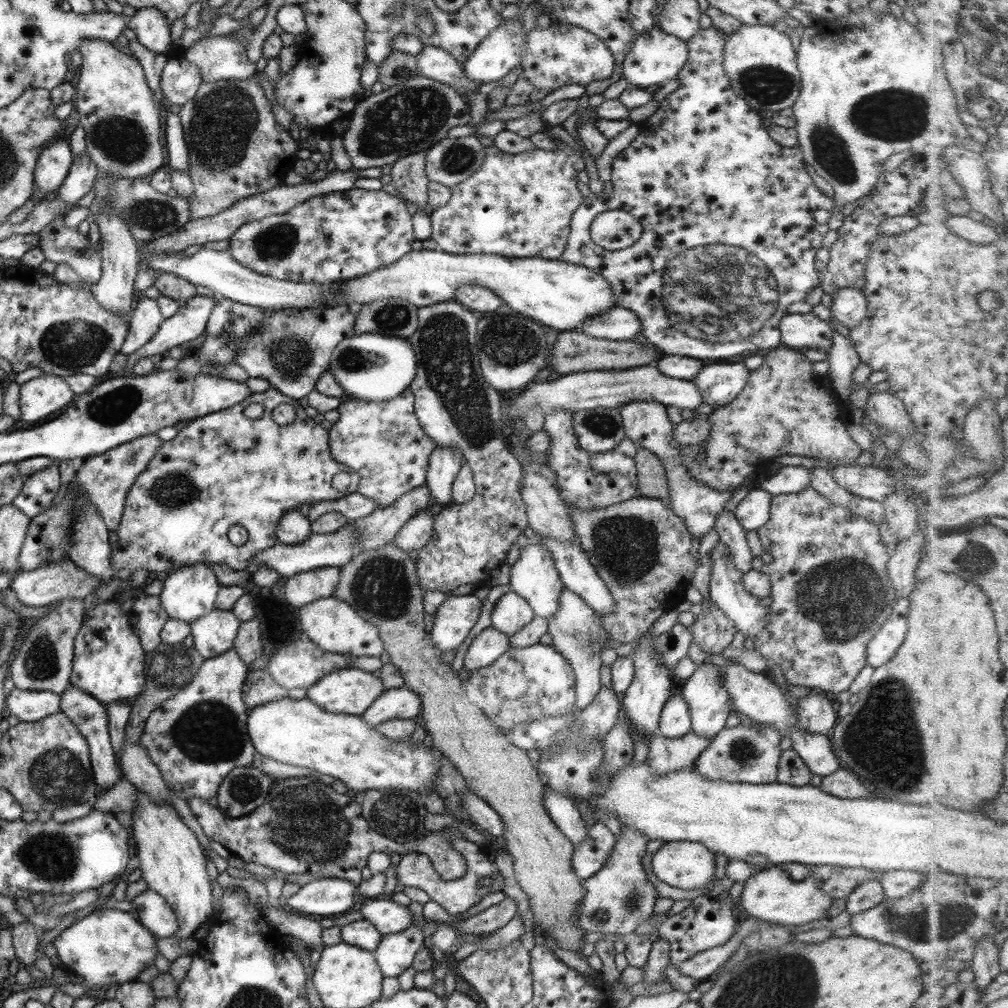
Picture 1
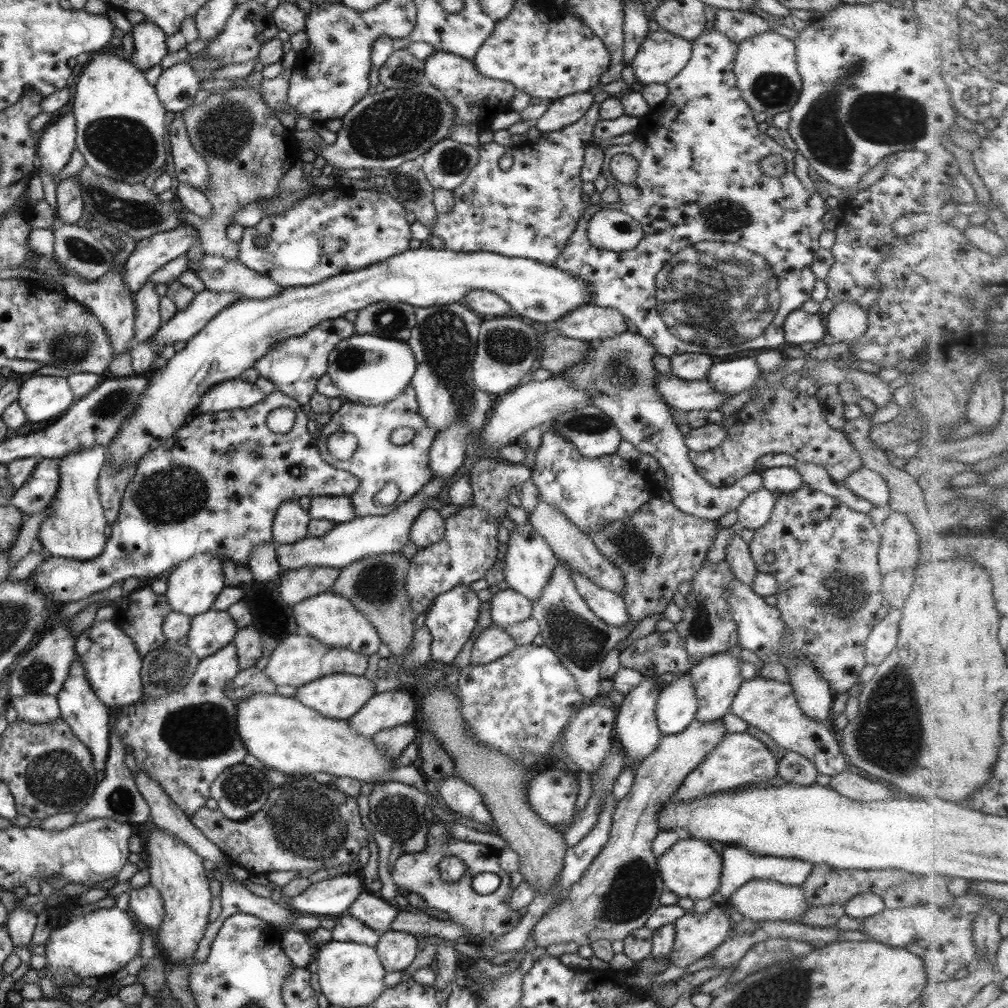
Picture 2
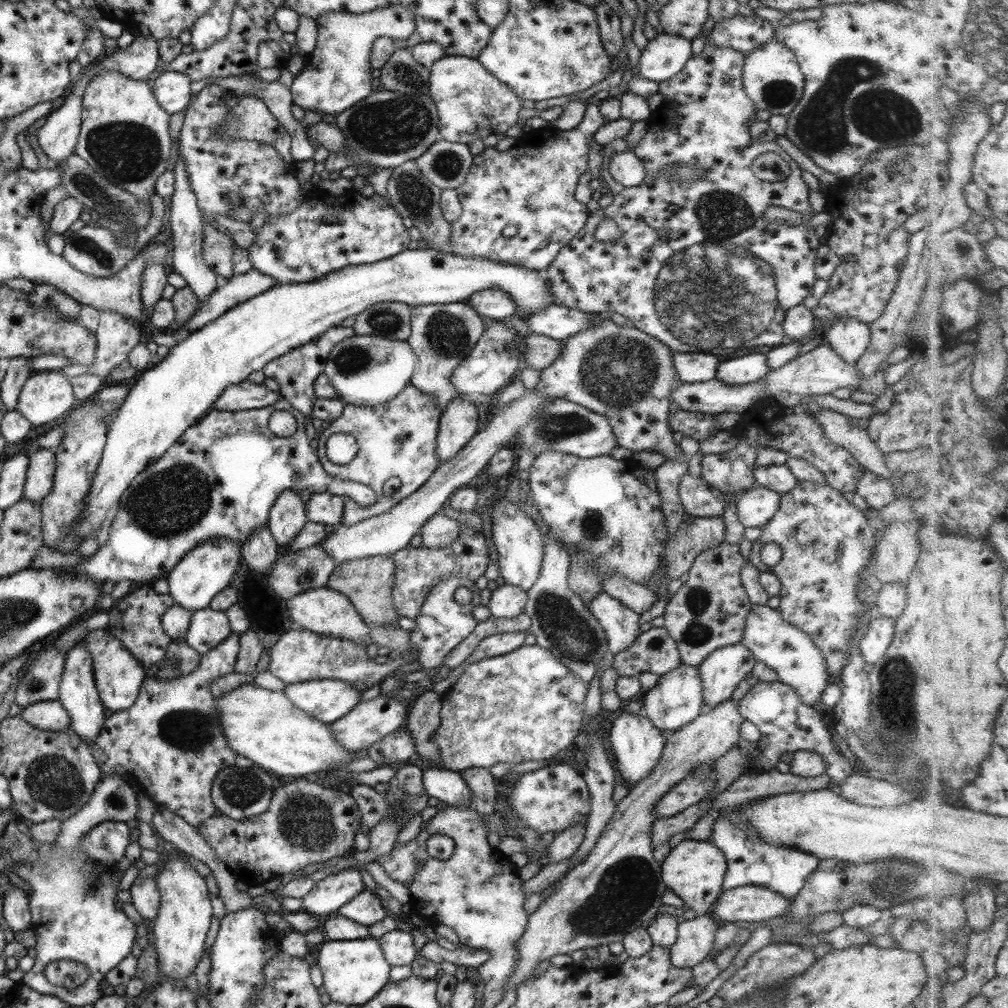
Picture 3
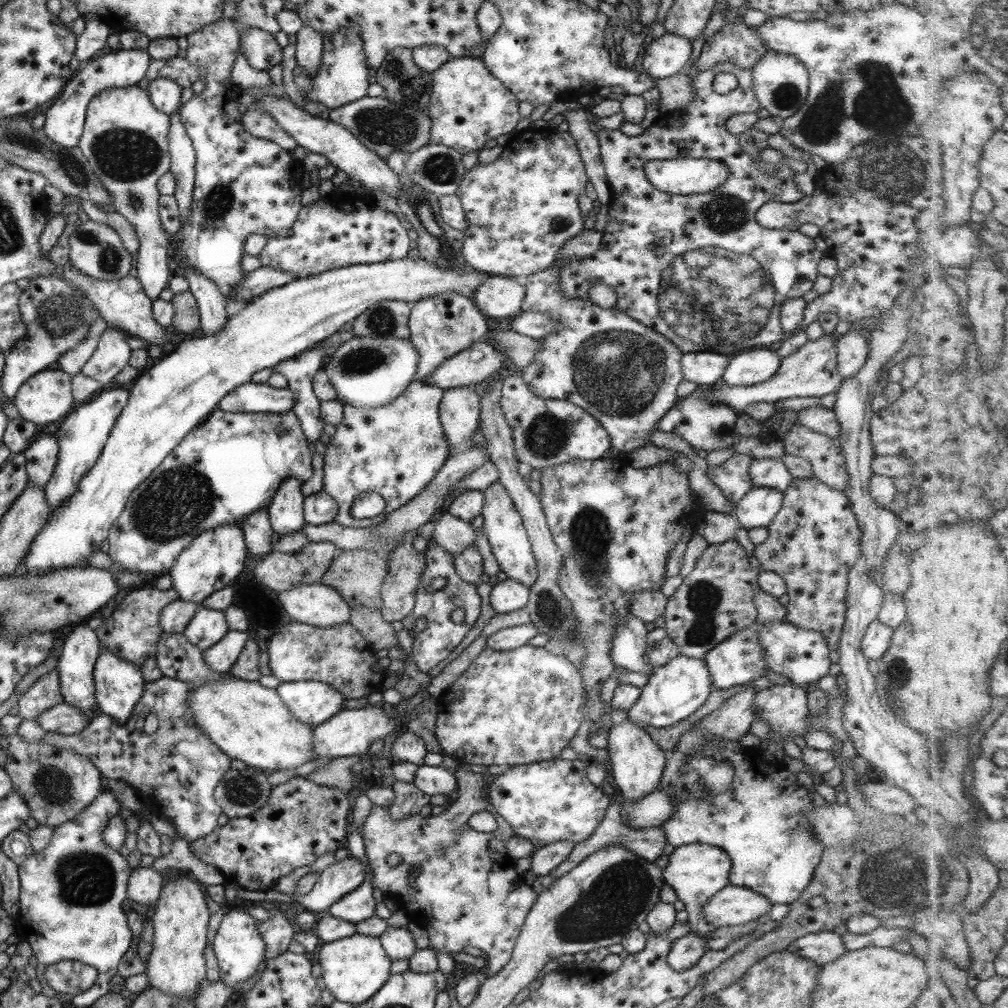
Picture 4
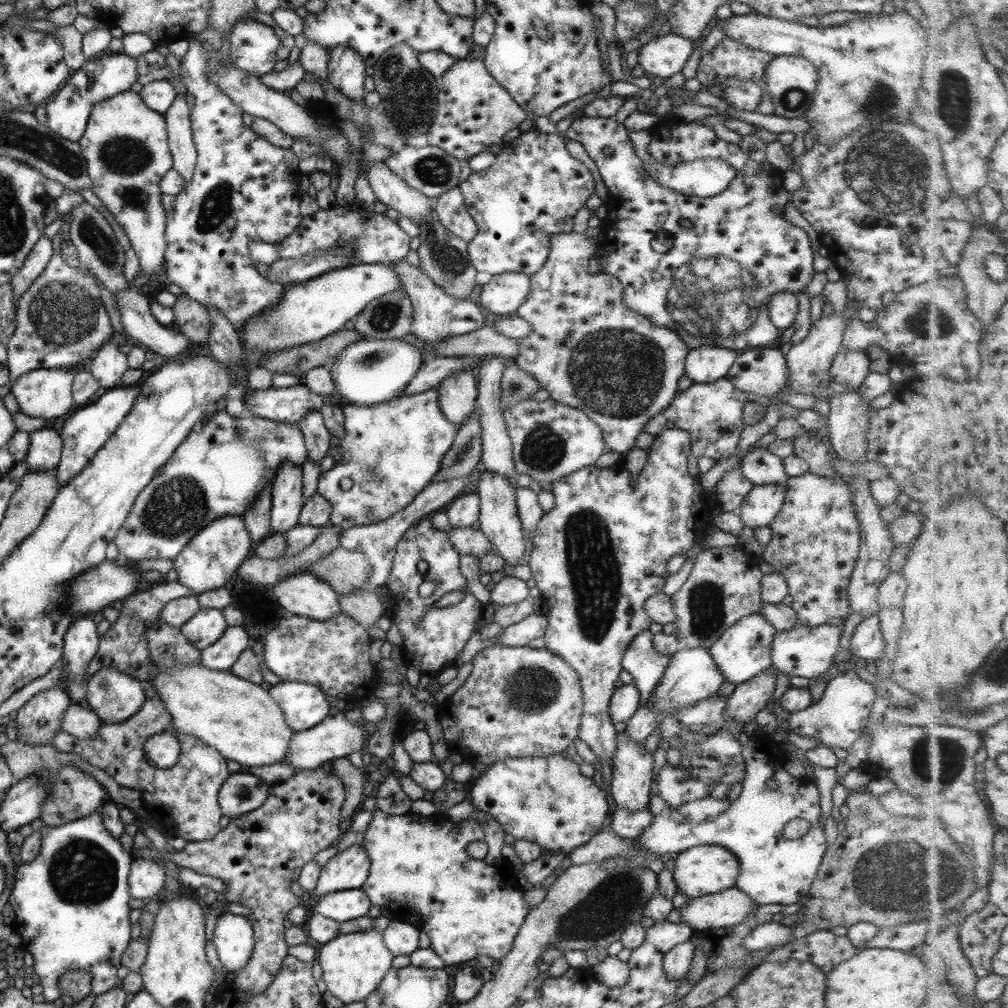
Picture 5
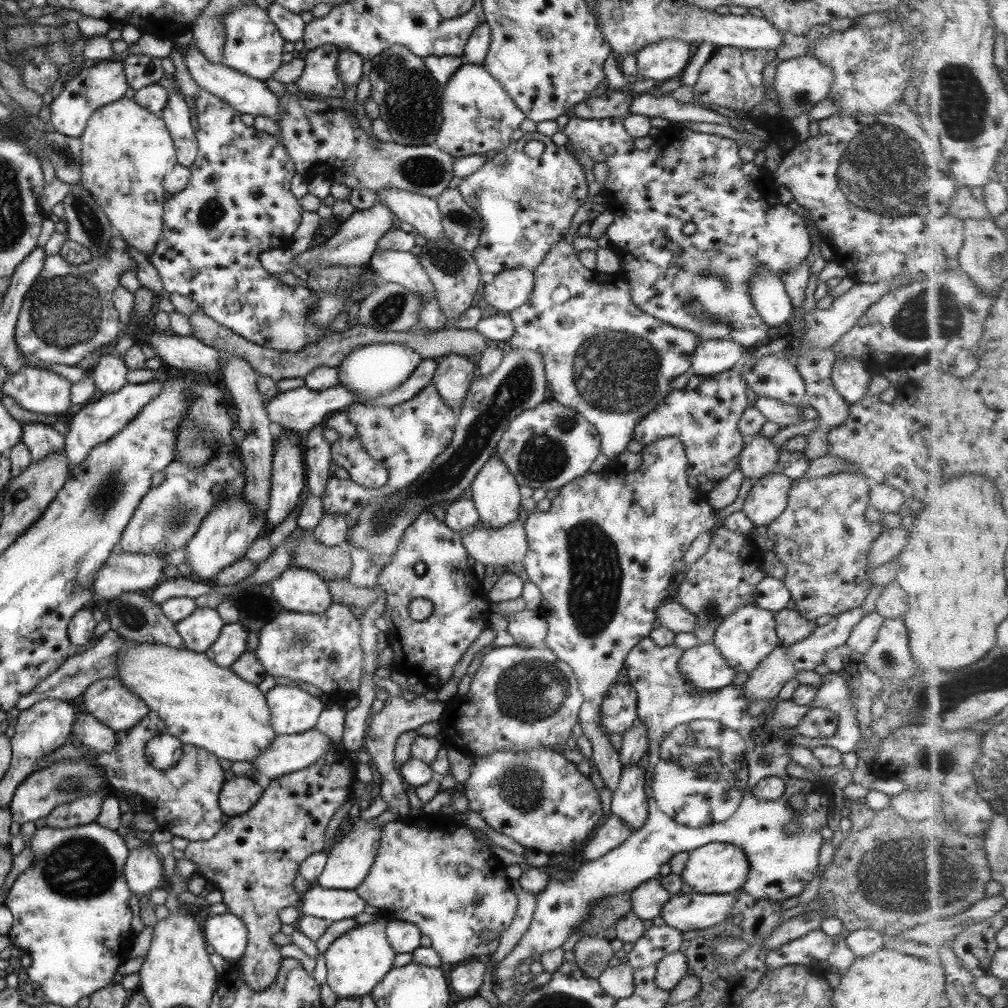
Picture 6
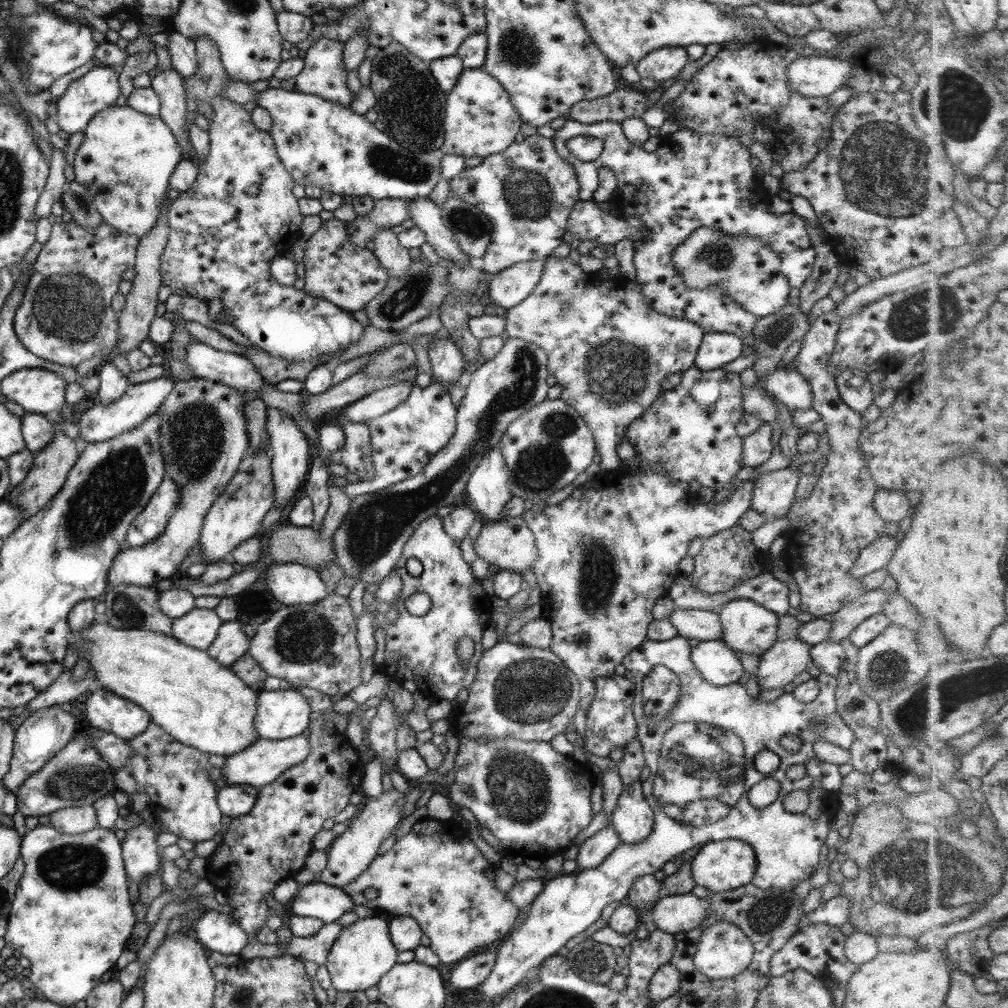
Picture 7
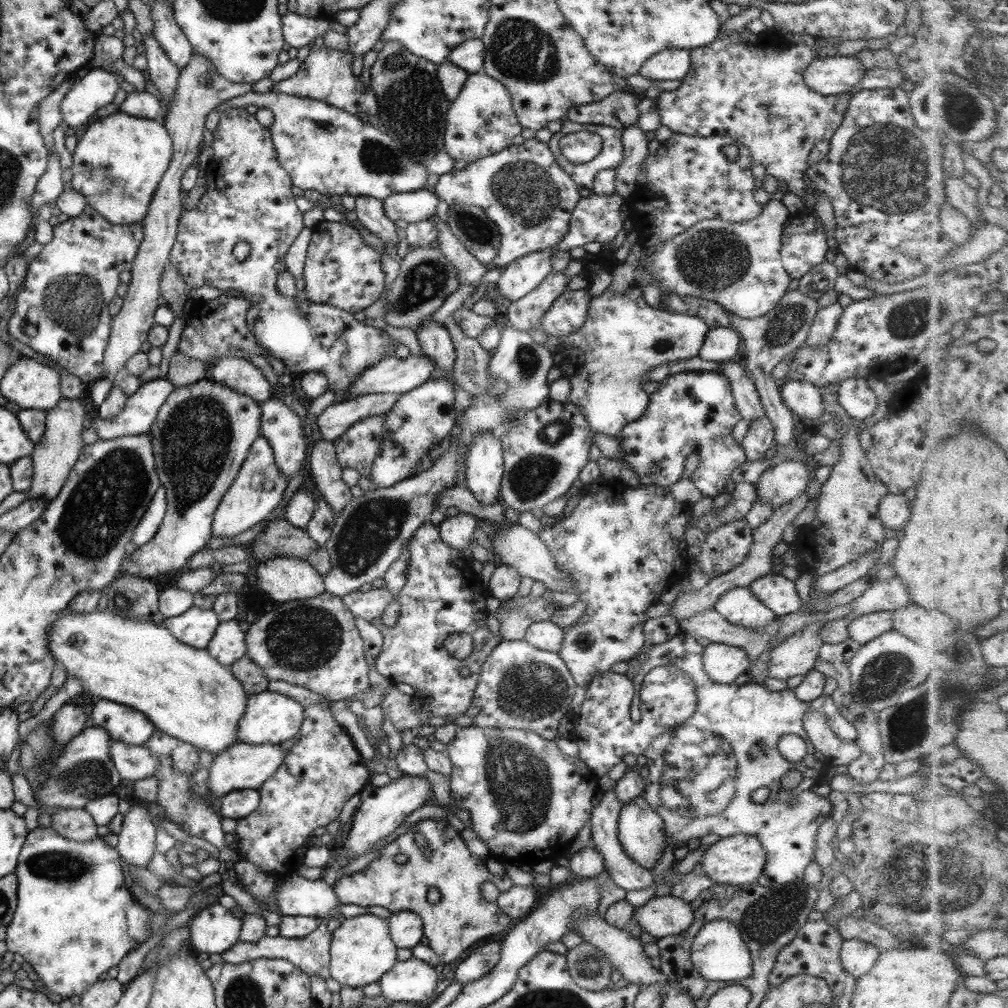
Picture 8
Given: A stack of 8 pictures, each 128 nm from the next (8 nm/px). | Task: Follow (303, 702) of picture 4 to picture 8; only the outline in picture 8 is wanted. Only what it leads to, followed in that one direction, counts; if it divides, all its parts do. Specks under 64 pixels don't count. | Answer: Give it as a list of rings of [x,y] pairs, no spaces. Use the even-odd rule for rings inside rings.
[[[263,691],[247,696],[243,714],[237,720],[235,728],[236,740],[243,744],[273,744],[289,740],[297,734],[300,724],[303,722],[303,706],[291,699],[276,692]]]

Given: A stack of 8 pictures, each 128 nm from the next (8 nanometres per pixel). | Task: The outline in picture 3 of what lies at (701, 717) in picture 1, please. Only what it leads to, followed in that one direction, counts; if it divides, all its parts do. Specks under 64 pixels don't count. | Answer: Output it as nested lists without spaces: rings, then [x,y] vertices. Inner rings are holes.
[[[741,642],[715,648],[705,656],[696,667],[702,682],[702,711],[730,699],[731,692],[755,663],[753,654]]]

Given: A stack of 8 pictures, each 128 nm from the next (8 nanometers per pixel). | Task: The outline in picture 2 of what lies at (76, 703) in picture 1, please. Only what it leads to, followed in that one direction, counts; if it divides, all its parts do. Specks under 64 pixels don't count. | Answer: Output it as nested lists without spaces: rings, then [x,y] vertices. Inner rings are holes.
[[[79,660],[71,662],[69,672],[63,680],[63,686],[57,693],[56,700],[60,712],[60,718],[67,723],[73,736],[89,750],[91,764],[96,771],[101,773],[105,766],[105,758],[109,748],[110,721],[112,711],[109,710],[96,696],[87,680],[85,680],[85,668]]]

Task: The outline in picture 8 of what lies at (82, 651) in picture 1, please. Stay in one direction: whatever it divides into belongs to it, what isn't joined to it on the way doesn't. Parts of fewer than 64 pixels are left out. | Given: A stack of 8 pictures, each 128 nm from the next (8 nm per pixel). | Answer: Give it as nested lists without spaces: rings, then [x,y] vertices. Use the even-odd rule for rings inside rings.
[[[96,699],[88,720],[91,725],[103,728],[111,741],[125,745],[143,746],[155,730],[145,715],[105,699]]]

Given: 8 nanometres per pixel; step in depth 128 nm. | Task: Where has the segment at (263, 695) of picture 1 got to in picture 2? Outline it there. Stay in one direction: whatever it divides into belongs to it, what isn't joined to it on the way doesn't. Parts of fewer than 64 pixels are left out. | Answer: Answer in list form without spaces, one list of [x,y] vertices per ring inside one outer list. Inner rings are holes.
[[[256,667],[239,669],[239,672],[223,689],[225,689],[225,695],[234,702],[243,700],[251,694],[257,694],[257,692],[275,693],[275,685],[263,674],[261,669]]]

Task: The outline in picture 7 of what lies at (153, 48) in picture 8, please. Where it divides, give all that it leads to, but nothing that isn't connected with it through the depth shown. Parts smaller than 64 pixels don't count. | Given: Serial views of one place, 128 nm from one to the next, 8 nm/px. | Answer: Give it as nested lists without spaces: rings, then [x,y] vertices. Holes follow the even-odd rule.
[[[166,67],[152,72],[150,86],[159,97],[158,118],[170,129],[177,140],[183,158],[192,159],[194,152],[186,131],[186,105],[183,78],[176,70]]]

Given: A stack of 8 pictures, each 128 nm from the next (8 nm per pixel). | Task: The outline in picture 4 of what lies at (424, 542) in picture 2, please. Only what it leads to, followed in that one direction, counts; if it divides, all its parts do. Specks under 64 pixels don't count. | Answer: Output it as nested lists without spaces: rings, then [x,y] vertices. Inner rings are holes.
[[[439,513],[434,519],[433,532],[428,544],[437,544],[451,555],[455,555],[474,544],[474,530],[467,522],[462,522],[448,513]]]

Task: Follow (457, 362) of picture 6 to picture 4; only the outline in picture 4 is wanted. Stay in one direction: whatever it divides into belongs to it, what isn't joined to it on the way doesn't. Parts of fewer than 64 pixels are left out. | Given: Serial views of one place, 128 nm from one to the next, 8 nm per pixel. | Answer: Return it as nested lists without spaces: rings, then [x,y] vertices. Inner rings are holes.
[[[472,385],[459,386],[443,392],[438,406],[443,436],[450,448],[476,438],[479,418],[479,397]]]

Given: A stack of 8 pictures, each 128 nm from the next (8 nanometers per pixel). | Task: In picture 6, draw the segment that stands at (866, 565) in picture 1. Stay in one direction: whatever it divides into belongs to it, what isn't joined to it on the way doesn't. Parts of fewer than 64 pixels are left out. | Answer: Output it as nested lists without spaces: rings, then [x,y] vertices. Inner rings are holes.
[[[853,466],[844,472],[808,480],[795,480],[788,489],[787,505],[766,527],[766,538],[773,543],[773,554],[785,566],[784,588],[805,620],[814,621],[817,616],[835,616],[861,607],[869,590],[866,576],[866,558],[871,544],[882,532],[878,523],[871,524],[864,518],[868,503],[870,481]]]

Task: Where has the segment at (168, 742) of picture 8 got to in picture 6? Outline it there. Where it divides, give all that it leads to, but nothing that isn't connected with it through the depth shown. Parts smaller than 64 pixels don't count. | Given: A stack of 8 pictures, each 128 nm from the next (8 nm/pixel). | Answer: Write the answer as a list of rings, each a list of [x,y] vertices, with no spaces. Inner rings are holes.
[[[148,710],[135,726],[114,733],[113,751],[100,753],[89,748],[82,750],[102,771],[107,784],[121,793],[140,796],[159,828],[188,841],[209,840],[222,826],[218,794],[229,777],[228,773],[221,769],[215,755],[191,744],[181,746],[181,758],[171,768],[165,771],[153,768],[145,762],[145,745],[153,736],[163,733],[166,733],[163,721],[155,712]]]

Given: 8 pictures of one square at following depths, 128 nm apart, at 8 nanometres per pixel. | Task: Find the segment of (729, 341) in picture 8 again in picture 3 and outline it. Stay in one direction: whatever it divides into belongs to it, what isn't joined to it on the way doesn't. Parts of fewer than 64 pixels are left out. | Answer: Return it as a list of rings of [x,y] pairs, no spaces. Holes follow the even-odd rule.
[[[696,352],[694,355],[674,353],[672,364],[677,372],[678,382],[700,383],[715,378],[719,360],[711,353]]]

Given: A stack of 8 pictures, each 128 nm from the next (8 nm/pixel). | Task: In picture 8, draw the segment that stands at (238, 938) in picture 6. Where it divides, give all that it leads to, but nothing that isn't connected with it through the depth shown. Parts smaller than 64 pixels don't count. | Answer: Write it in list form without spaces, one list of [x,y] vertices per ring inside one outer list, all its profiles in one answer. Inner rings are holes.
[[[207,905],[199,910],[189,923],[190,948],[194,953],[207,953],[221,955],[237,942],[240,934],[241,920],[234,917],[229,909],[219,905]]]

